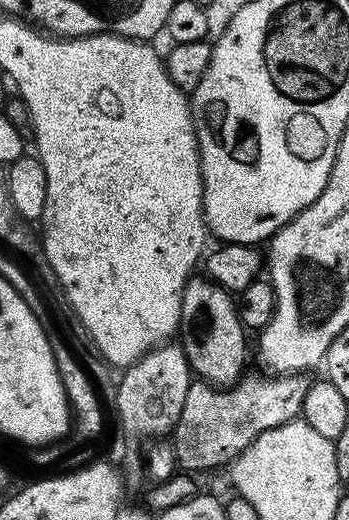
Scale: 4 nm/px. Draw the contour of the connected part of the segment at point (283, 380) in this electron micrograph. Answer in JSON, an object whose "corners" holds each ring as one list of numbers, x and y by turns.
{"corners":[[301,374,264,375,246,375,228,390,189,391,179,422,171,433,178,465,186,473,200,474,204,468,228,465,250,448,259,434,300,417,310,381]]}

